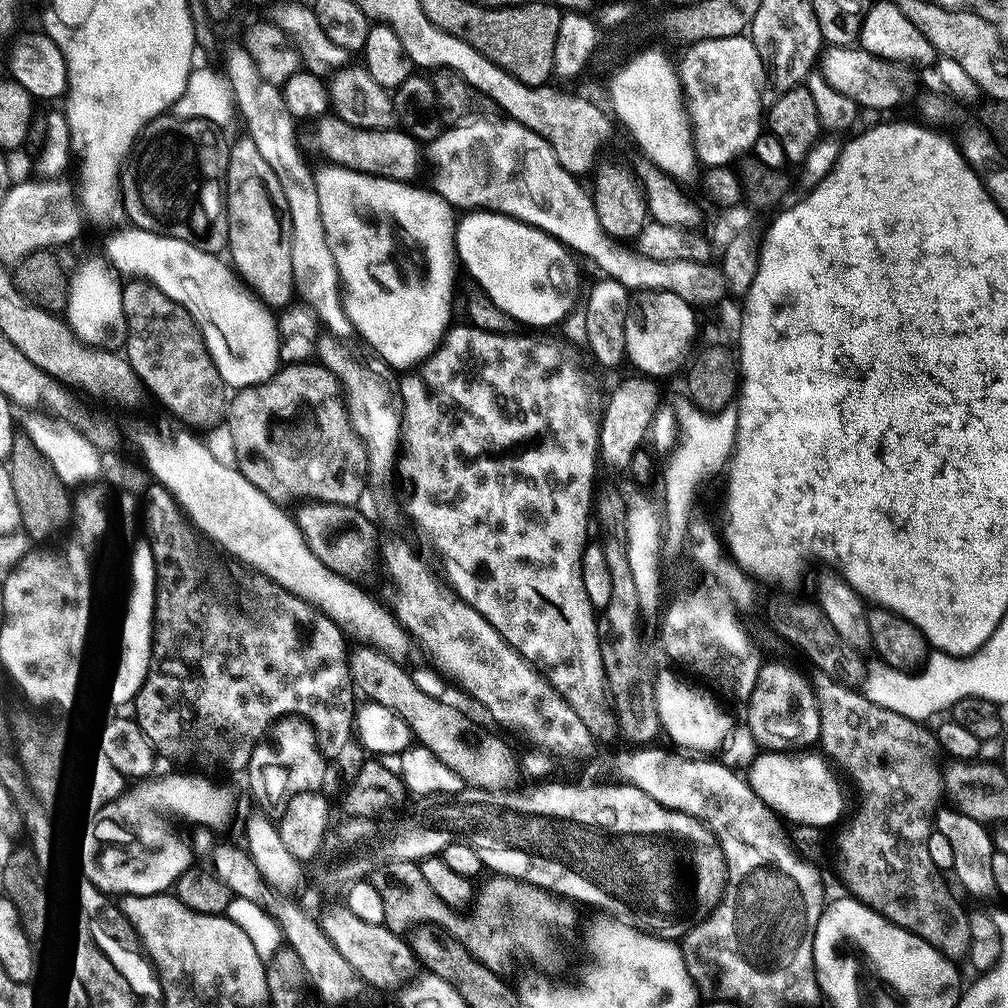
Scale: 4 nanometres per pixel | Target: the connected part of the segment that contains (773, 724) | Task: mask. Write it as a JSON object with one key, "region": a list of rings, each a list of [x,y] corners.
{"region":[[[765,659],[758,670],[758,682],[754,686],[752,699],[747,701],[748,722],[746,728],[752,732],[757,745],[773,752],[808,750],[820,739],[820,704],[816,701],[816,689],[811,679],[807,680],[798,669],[784,660]]]}

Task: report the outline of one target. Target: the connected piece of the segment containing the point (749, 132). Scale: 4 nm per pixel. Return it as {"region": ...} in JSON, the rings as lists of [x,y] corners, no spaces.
{"region":[[[741,34],[738,36],[727,36],[726,38],[710,38],[709,40],[698,40],[698,41],[689,43],[687,47],[688,49],[685,50],[684,57],[682,57],[681,60],[678,60],[678,71],[680,73],[680,86],[684,90],[684,103],[688,105],[688,117],[690,118],[690,122],[692,123],[692,141],[696,143],[696,158],[701,165],[707,166],[708,168],[723,168],[725,166],[731,165],[733,163],[731,160],[737,159],[736,161],[739,161],[741,157],[743,157],[745,153],[747,153],[749,149],[751,149],[752,144],[755,142],[755,140],[760,137],[760,133],[762,131],[762,104],[760,108],[760,80],[762,84],[762,77],[765,75],[765,72],[766,72],[766,69],[764,66],[764,60],[758,54],[758,50],[752,44],[751,39],[749,39],[749,37],[744,34]]]}

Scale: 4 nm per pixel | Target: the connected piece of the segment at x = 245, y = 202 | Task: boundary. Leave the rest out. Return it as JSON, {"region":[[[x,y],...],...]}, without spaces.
{"region":[[[246,134],[231,141],[226,161],[226,212],[228,208],[228,252],[239,279],[271,309],[287,307],[294,296],[292,280],[292,223],[278,174],[270,170],[258,146]]]}

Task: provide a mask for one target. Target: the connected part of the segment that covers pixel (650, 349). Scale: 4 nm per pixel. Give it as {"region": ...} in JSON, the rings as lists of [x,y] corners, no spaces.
{"region":[[[649,291],[645,296],[648,297],[640,304],[640,317],[637,320],[636,317],[630,318],[626,322],[627,359],[632,360],[633,366],[640,371],[637,373],[645,377],[672,376],[679,370],[680,363],[682,368],[693,351],[692,339],[696,336],[693,305],[673,292]]]}

